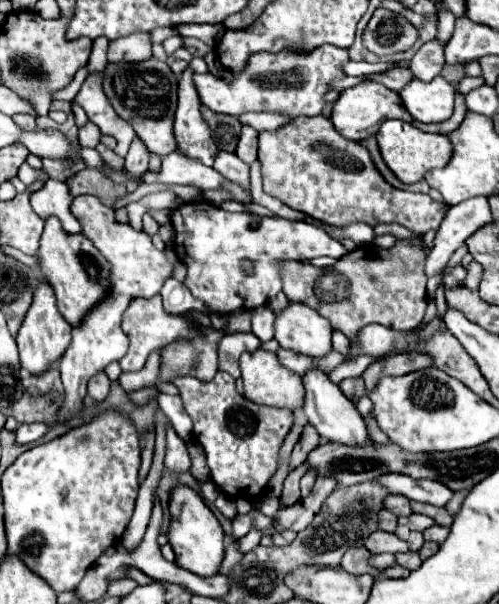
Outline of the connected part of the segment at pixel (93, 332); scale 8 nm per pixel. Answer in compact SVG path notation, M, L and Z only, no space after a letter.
M77 196L73 200L73 216L81 222L81 232L95 244L95 248L111 262L111 294L105 296L95 308L91 308L85 318L73 326L73 342L61 358L61 380L65 386L65 408L59 418L65 420L77 412L87 394L87 382L93 374L103 370L109 362L121 360L127 352L129 340L121 330L121 316L129 308L133 298L151 298L159 294L163 282L171 278L173 266L167 262L163 252L159 252L151 236L143 230L135 230L131 224L121 224L115 218L115 210L103 206L93 196Z

